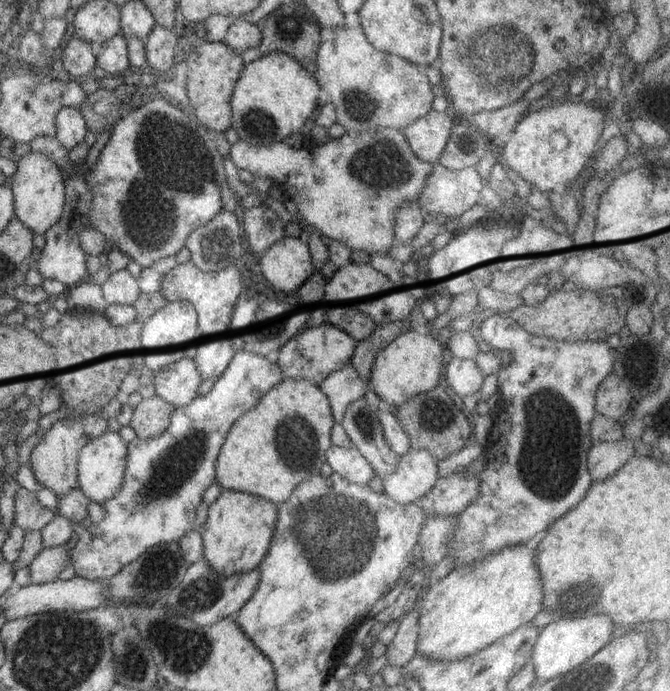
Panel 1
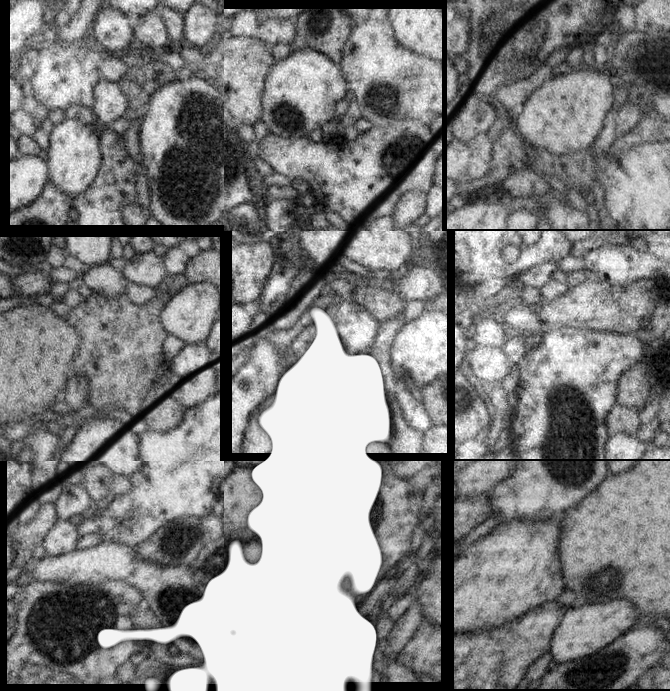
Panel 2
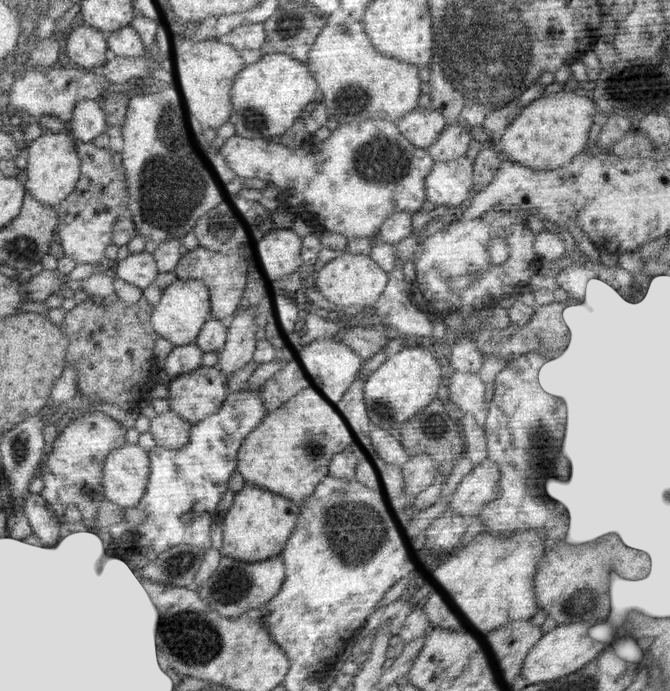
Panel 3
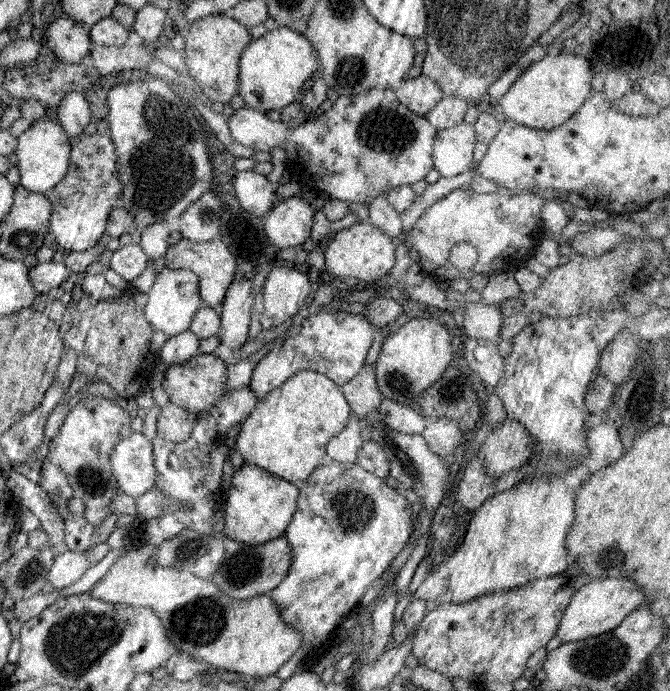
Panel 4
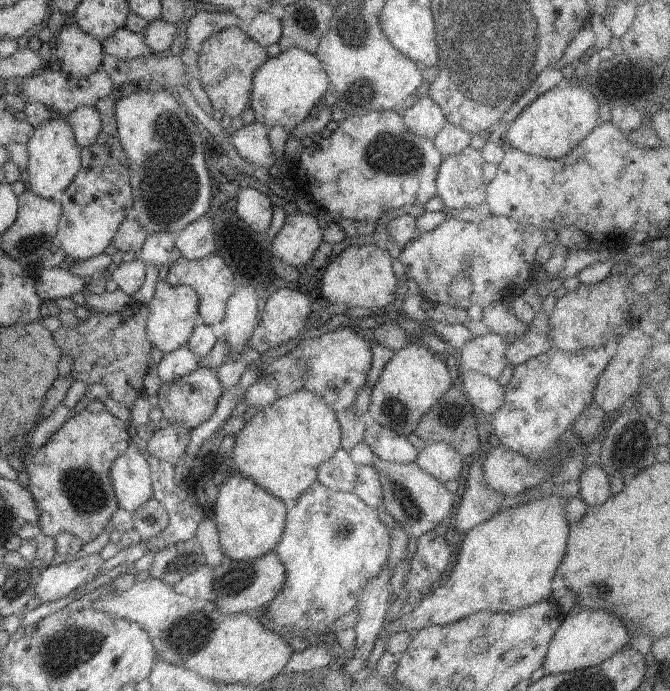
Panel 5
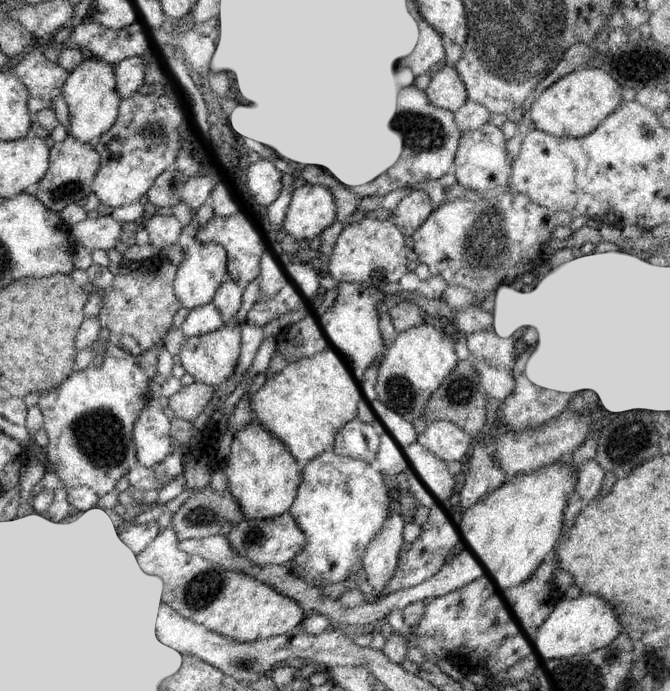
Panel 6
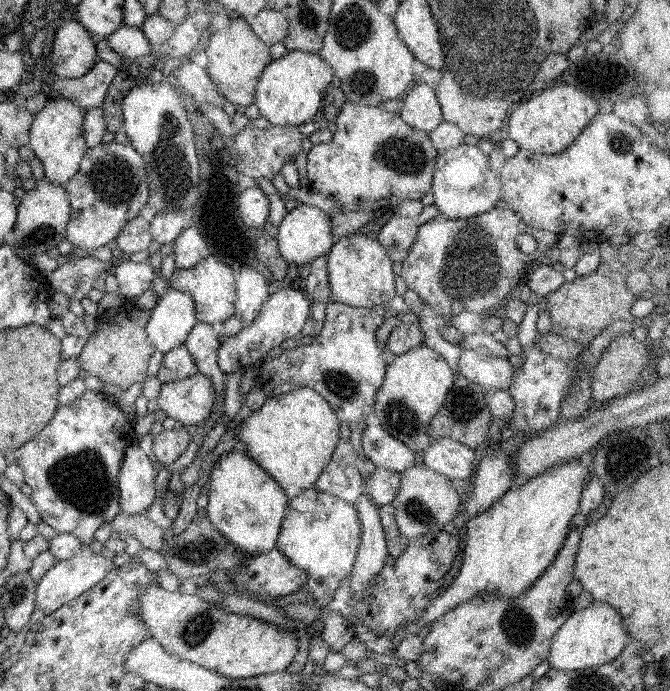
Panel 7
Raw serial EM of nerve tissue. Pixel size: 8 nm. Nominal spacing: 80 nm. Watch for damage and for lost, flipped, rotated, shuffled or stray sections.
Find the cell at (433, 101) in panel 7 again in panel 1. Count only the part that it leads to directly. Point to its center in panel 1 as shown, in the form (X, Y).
(428, 137)

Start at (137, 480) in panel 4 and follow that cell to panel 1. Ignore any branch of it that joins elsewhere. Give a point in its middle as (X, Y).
(101, 467)

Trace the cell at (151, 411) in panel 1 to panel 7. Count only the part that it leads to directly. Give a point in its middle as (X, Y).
(168, 446)

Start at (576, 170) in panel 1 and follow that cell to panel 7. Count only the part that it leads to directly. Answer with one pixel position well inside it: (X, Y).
(549, 123)

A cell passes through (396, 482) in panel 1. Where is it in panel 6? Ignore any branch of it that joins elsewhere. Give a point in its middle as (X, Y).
(449, 442)

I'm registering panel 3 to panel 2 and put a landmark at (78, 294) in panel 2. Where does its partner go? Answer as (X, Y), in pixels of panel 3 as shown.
(67, 298)

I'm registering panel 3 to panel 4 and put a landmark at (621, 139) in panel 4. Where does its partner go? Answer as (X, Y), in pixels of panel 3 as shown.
(621, 176)

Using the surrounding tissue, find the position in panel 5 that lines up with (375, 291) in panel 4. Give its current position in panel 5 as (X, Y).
(374, 316)

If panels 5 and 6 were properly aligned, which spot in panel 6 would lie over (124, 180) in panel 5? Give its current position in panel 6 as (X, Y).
(162, 132)

